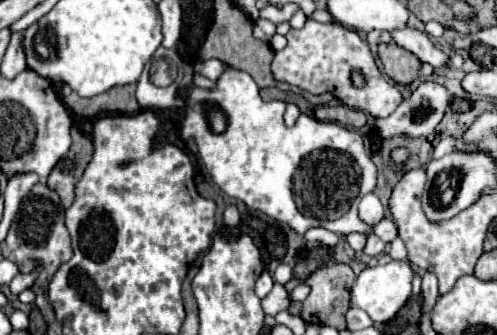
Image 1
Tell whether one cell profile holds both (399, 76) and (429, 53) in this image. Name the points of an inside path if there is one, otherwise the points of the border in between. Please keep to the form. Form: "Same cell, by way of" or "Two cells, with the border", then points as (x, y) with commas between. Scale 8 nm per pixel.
Two cells, with the border (393, 42), (403, 47), (403, 49), (407, 49), (407, 51), (413, 53), (413, 55), (416, 55), (423, 63)

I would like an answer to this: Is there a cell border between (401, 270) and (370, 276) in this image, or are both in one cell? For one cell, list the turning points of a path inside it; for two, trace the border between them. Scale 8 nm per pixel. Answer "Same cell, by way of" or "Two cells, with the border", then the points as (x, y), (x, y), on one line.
Same cell, by way of (385, 274)

